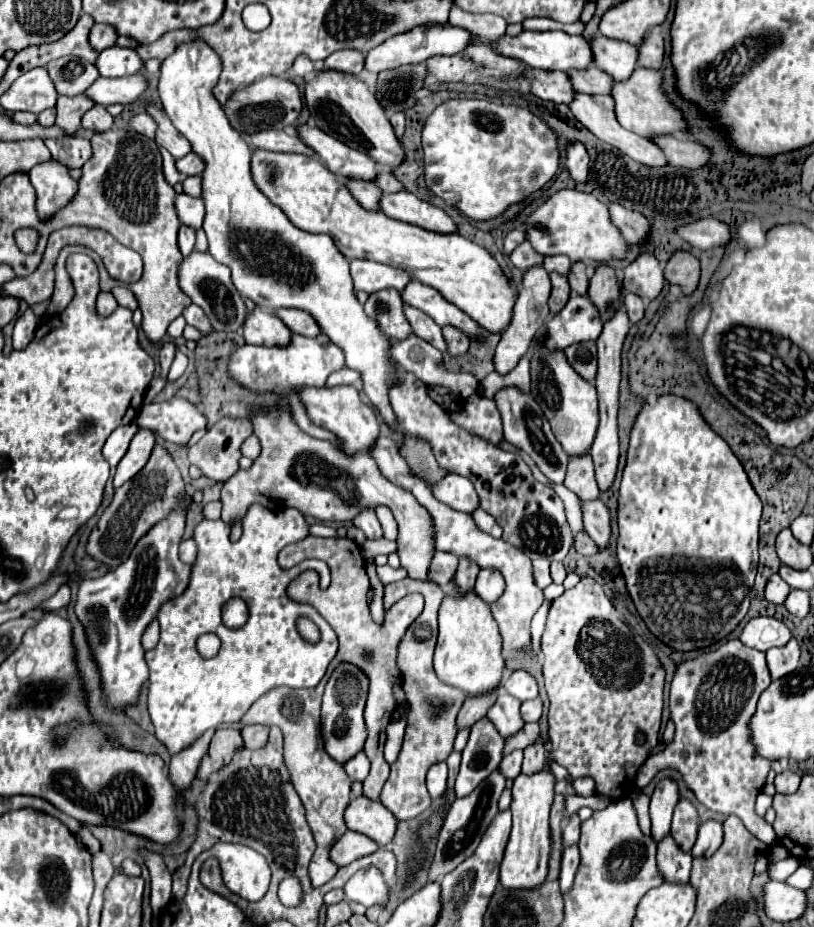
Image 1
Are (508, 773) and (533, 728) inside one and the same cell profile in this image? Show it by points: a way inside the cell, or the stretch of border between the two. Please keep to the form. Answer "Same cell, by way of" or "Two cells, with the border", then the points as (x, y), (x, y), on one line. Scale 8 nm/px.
Two cells, with the border (504, 755), (508, 755), (510, 752), (516, 750), (524, 750)

